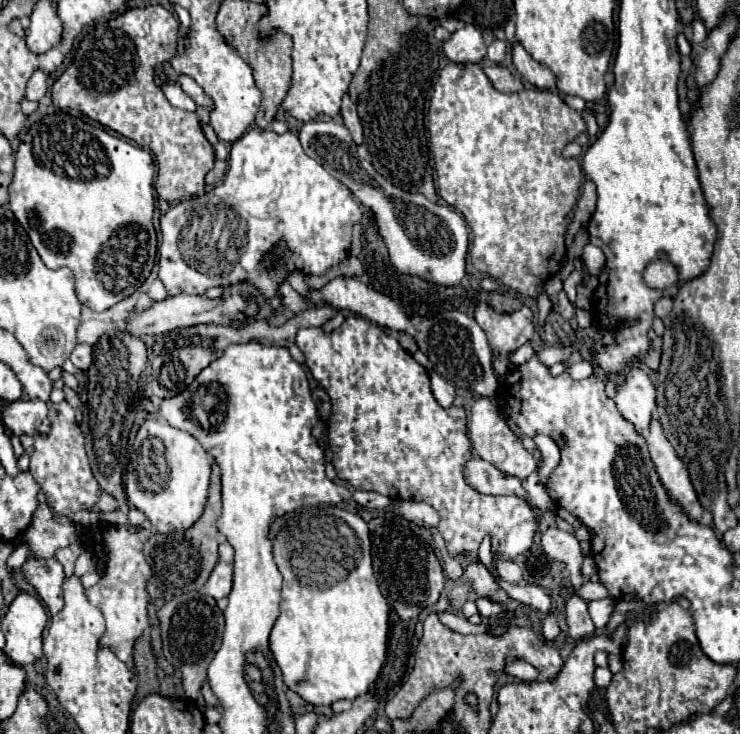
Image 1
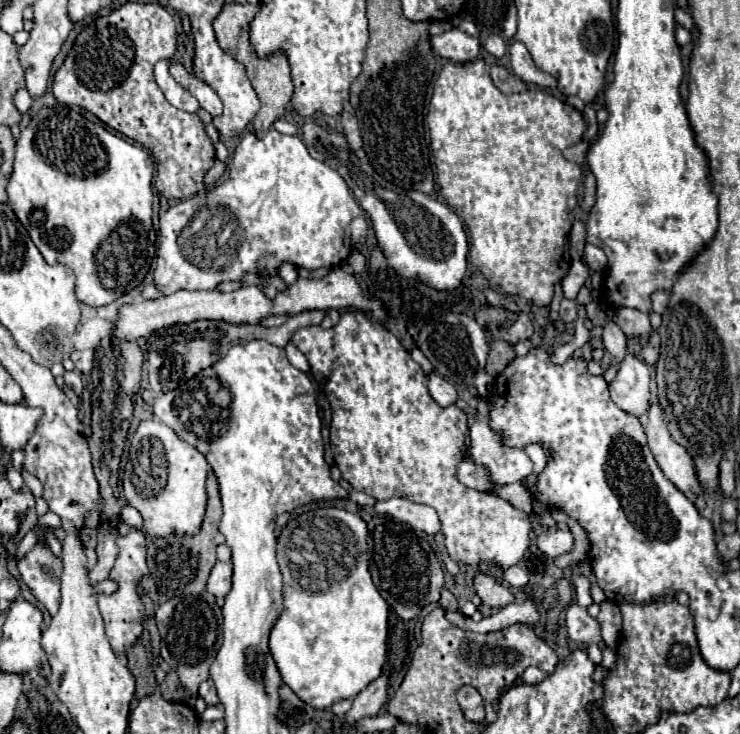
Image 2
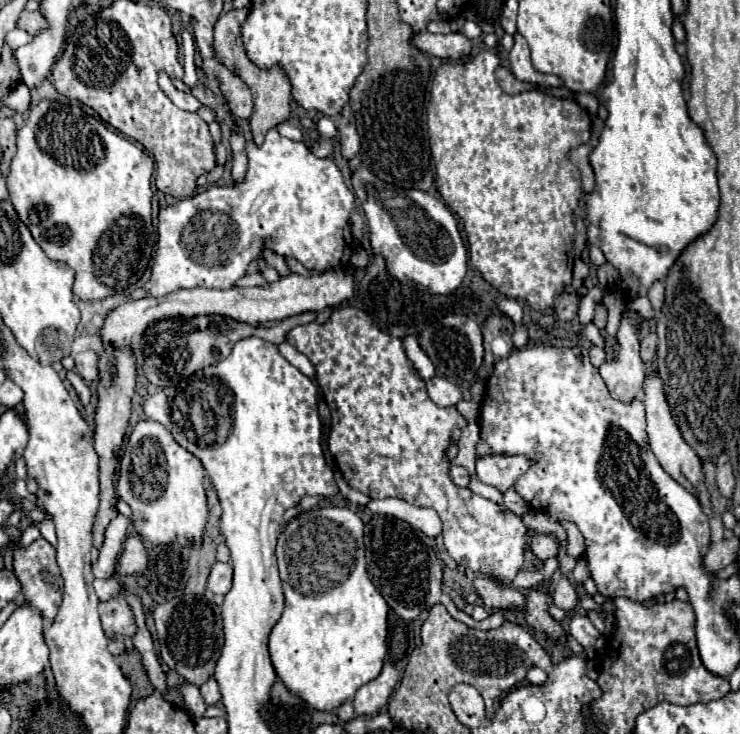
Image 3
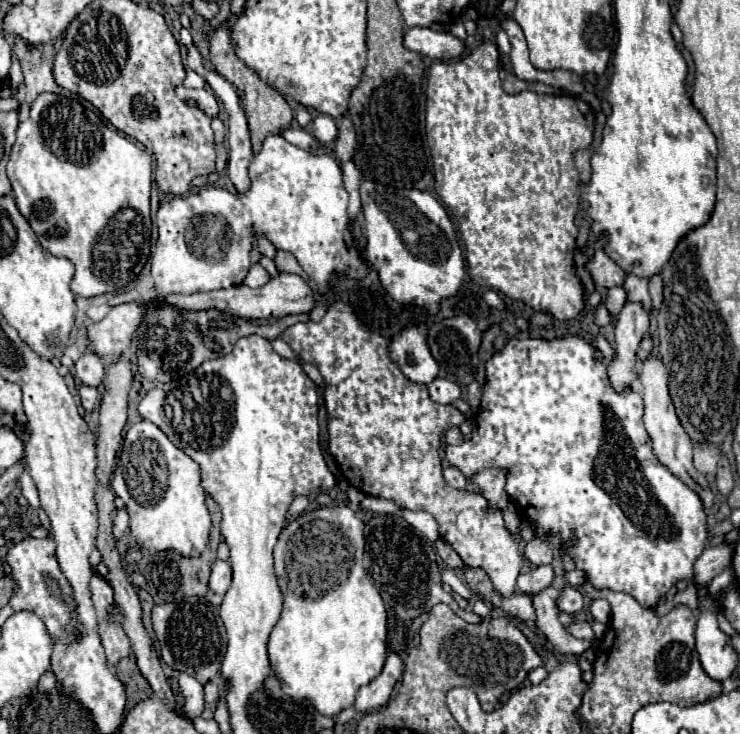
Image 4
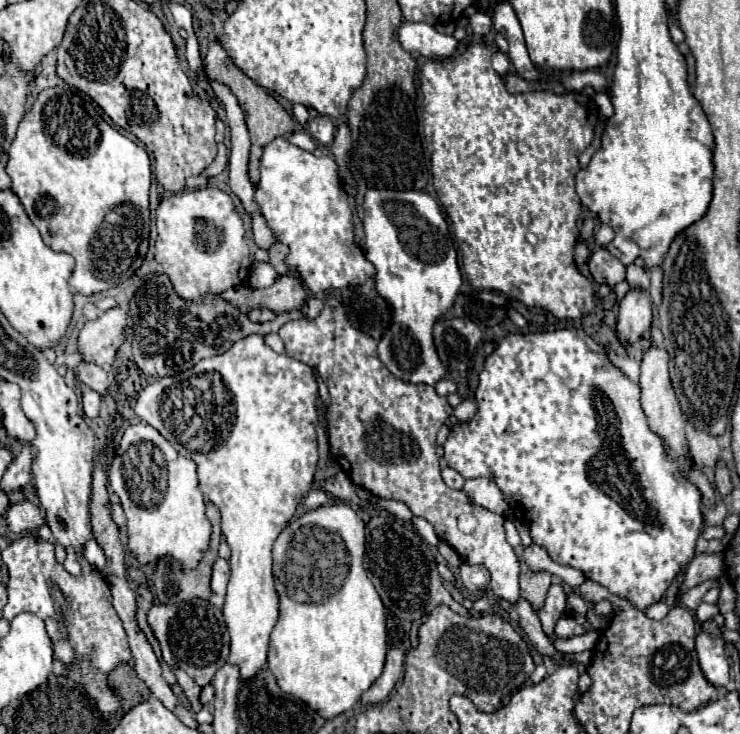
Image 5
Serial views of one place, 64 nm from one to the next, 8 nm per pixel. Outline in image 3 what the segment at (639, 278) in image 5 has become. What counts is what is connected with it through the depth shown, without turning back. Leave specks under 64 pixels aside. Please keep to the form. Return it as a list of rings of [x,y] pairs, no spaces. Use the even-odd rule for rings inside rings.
[[[638,296],[636,300],[630,300],[630,302],[628,302],[628,306],[632,306],[632,308],[634,308],[634,310],[636,310],[640,316],[644,316],[646,320],[652,320],[652,318],[656,316],[646,296]]]

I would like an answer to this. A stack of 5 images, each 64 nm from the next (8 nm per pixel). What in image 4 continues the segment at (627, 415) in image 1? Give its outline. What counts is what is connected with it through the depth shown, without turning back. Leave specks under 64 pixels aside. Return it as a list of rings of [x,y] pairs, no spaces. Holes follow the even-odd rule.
[[[626,304],[616,322],[616,354],[606,364],[606,374],[616,392],[622,392],[638,380],[636,350],[648,330],[648,314],[640,304]]]

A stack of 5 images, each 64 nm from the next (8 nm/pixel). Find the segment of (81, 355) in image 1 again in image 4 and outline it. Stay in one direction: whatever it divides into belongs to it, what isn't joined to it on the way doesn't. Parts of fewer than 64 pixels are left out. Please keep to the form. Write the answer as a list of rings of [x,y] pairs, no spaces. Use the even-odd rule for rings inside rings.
[[[84,352],[74,366],[76,378],[86,386],[100,386],[104,380],[104,364],[94,352]]]

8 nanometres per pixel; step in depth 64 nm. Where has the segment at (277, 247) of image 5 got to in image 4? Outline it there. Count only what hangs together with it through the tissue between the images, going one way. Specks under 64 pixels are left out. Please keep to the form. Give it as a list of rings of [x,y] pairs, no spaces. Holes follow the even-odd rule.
[[[278,252],[274,260],[276,268],[280,273],[300,274],[302,278],[307,279],[307,274],[302,270],[302,266],[296,262],[296,258],[288,252]]]

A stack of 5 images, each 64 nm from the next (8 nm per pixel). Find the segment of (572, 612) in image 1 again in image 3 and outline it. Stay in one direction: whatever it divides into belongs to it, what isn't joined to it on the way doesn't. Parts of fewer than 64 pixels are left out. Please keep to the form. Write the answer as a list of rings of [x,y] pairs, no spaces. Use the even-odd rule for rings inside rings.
[[[570,614],[570,636],[582,644],[584,652],[586,652],[586,658],[588,660],[594,660],[596,658],[596,640],[600,638],[600,632],[596,630],[596,626],[590,622],[588,616],[582,616],[582,614]]]

